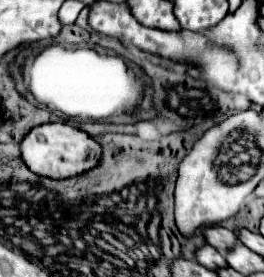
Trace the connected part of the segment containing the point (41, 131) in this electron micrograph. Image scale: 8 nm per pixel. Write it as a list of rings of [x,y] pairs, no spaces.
[[[42,123],[36,125],[30,133],[26,133],[24,141],[20,141],[20,155],[24,157],[24,165],[32,169],[32,173],[50,177],[50,179],[64,179],[80,175],[98,165],[100,159],[100,145],[82,129],[76,129],[68,123]]]

